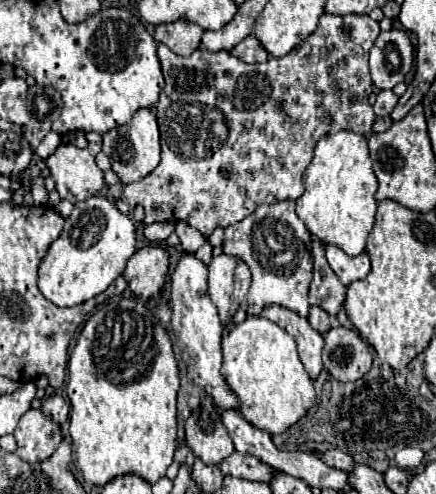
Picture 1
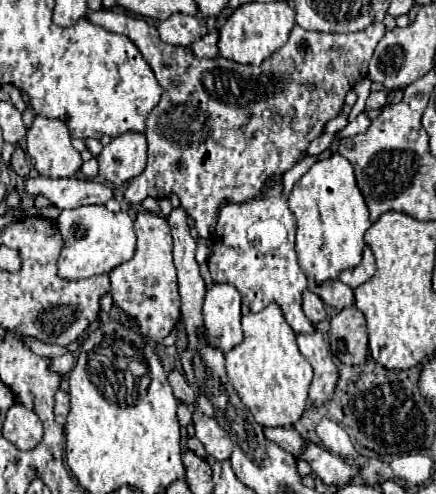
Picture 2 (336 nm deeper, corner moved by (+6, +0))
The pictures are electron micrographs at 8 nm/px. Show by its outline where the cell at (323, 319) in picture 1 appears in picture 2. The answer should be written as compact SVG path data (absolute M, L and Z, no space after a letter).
M304 290L304 296L302 296L302 310L306 314L306 318L312 322L312 324L318 324L320 320L326 318L326 310L324 310L324 302L310 290Z

